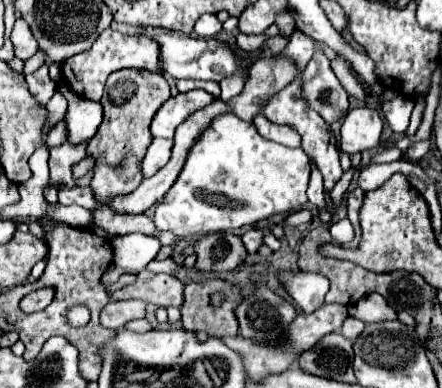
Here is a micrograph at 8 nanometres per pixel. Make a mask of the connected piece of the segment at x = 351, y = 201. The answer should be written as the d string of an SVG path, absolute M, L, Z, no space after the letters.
M354 188L352 192L348 192L348 202L346 202L346 206L348 206L348 220L352 222L352 226L354 226L356 232L360 232L358 212L362 208L362 200L364 200L364 192L360 188Z

